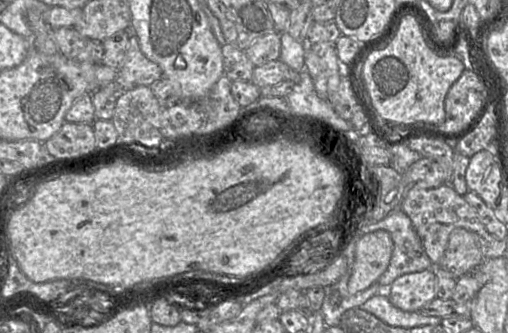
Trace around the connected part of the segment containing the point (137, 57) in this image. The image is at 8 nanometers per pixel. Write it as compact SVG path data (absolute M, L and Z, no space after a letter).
M131 36L116 80L128 91L137 86L151 86L161 78L161 68L142 53L137 36Z

